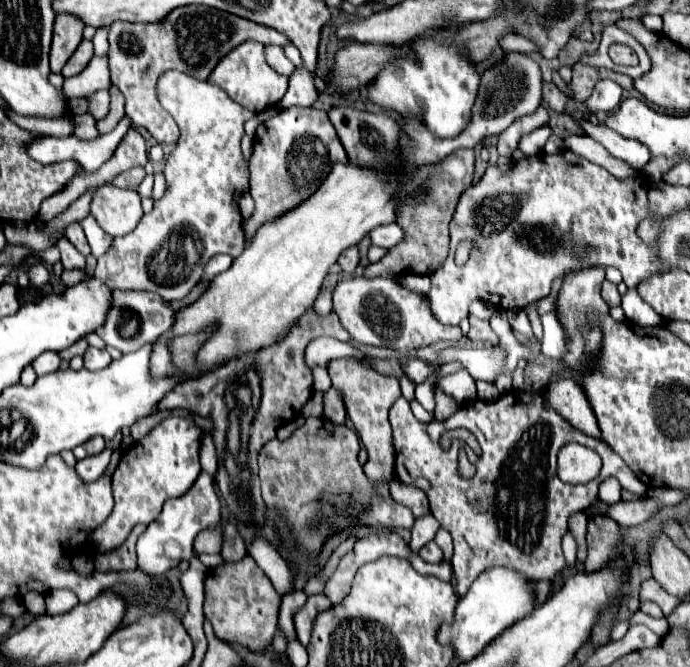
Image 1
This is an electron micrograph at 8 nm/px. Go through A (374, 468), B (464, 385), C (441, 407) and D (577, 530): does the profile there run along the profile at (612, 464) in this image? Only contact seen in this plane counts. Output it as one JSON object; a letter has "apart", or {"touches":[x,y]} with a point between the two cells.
{"A":{"touches":[389,426]},"B":{"touches":[469,400]},"C":{"touches":[451,415]},"D":{"touches":[570,517]}}

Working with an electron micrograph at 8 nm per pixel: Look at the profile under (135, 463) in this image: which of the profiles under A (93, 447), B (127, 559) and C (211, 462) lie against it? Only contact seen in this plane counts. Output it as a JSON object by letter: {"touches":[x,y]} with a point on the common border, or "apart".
{"A":"apart","B":{"touches":[123,541]},"C":{"touches":[199,451]}}

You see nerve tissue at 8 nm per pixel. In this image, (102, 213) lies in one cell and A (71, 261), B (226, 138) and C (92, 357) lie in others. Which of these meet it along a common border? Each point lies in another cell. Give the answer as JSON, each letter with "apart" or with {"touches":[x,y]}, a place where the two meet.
{"A":"apart","B":{"touches":[130,231]},"C":"apart"}

